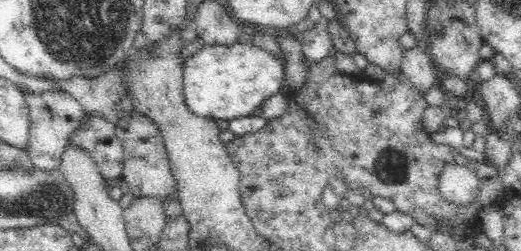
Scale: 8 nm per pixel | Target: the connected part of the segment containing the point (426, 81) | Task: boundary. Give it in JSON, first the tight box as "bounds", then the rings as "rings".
{"bounds":[400,45,439,96],"rings":[[[416,45],[414,48],[405,49],[400,61],[403,73],[424,96],[424,92],[433,87],[435,77],[439,74],[433,58],[428,51],[423,51]]]}

